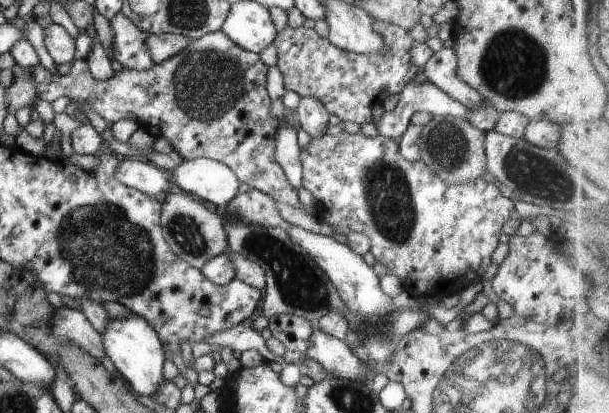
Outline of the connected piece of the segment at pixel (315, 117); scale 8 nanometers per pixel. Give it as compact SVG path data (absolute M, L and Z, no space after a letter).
M311 96L302 97L294 116L299 121L300 129L309 133L312 138L325 135L330 113L319 99Z

